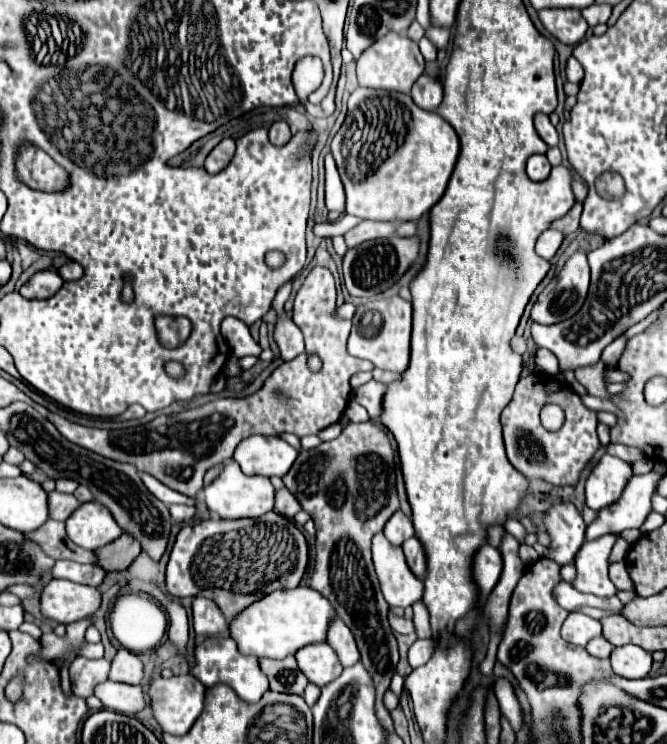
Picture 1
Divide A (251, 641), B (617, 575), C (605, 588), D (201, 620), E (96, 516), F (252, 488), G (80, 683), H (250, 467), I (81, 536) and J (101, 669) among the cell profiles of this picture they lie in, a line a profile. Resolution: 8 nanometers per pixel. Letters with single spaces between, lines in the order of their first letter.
A
B
C
D
E I
F
G J
H

